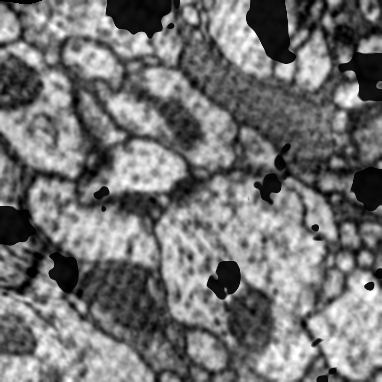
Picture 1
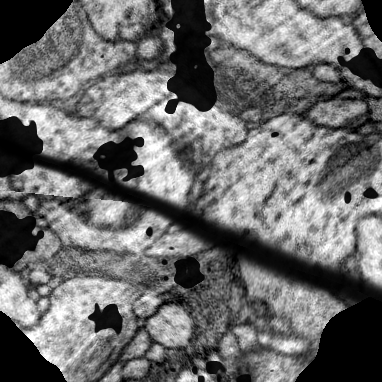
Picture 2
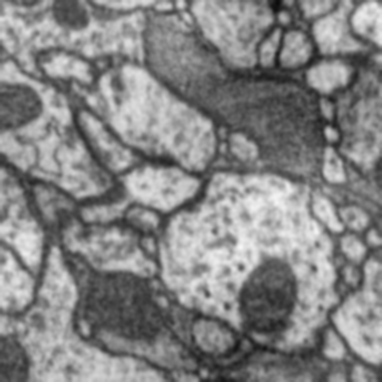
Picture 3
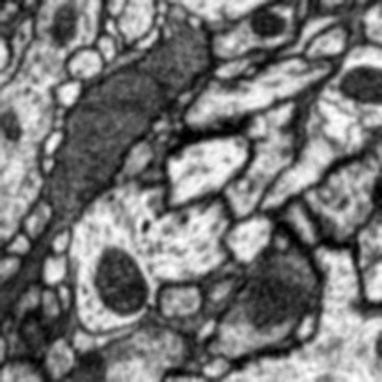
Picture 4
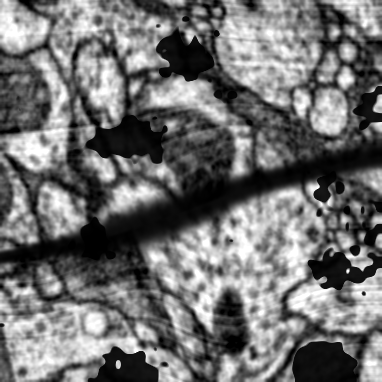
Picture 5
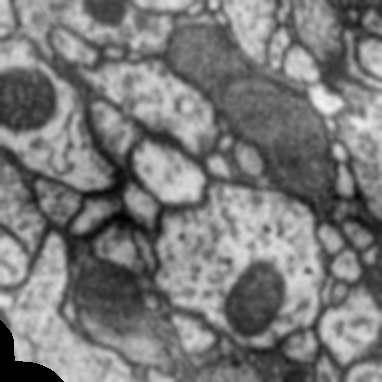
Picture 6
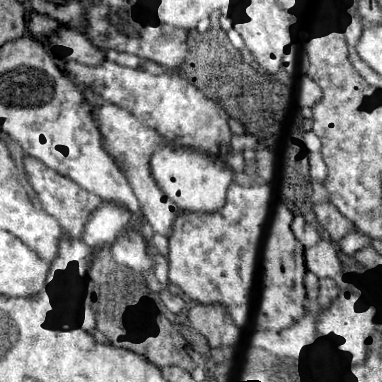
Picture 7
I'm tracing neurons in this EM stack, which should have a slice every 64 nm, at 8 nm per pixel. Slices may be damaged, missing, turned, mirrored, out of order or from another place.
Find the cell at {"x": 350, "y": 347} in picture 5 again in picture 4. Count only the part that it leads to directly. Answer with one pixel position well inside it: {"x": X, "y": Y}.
{"x": 112, "y": 377}

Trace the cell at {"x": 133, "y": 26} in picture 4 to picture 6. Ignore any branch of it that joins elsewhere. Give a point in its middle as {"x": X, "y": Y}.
{"x": 252, "y": 9}

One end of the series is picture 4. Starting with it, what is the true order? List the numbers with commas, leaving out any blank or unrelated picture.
4, 7, 6, 3, 1, 2, 5

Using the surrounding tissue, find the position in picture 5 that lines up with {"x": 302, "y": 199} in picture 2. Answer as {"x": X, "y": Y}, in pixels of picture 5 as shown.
{"x": 231, "y": 257}

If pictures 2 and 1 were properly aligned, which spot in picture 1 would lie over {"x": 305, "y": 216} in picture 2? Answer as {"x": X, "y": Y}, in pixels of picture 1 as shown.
{"x": 254, "y": 280}

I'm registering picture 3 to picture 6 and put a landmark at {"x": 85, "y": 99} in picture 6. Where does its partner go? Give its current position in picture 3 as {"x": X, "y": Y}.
{"x": 73, "y": 109}

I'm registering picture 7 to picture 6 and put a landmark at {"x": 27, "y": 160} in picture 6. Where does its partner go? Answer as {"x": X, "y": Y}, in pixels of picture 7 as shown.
{"x": 23, "y": 142}

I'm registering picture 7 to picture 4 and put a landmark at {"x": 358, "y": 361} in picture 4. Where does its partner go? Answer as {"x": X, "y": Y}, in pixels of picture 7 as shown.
{"x": 35, "y": 351}

